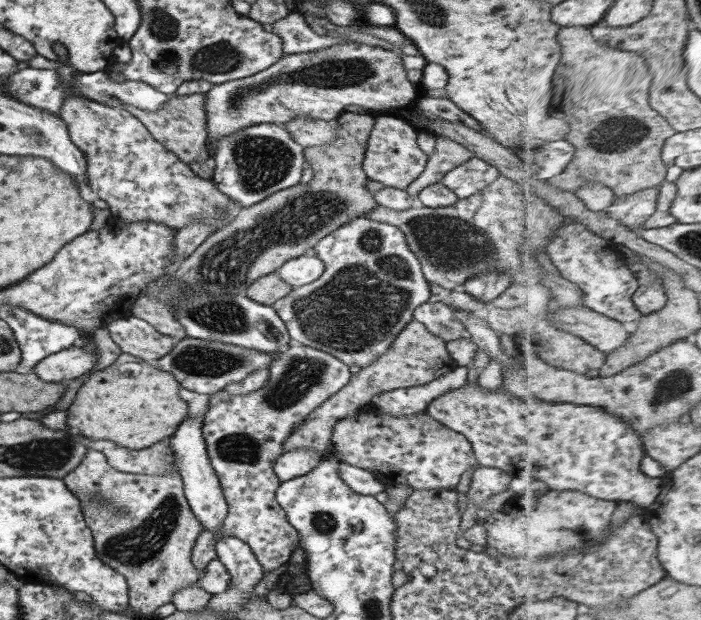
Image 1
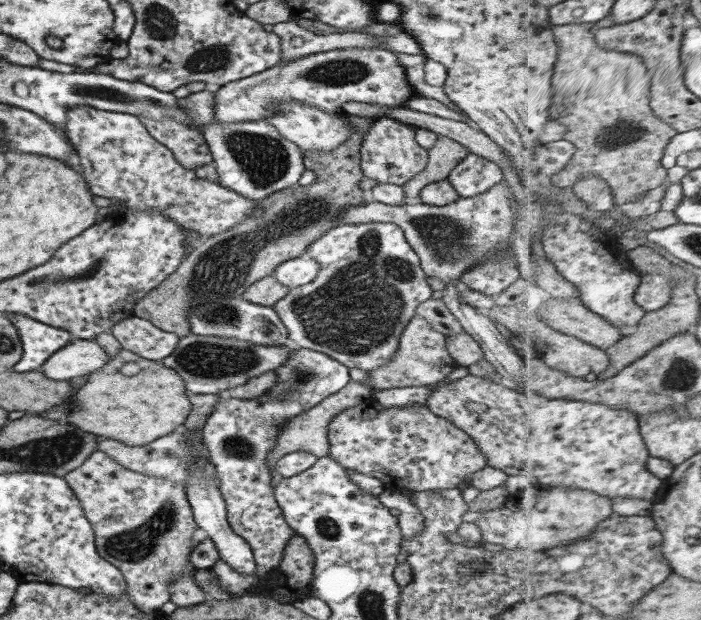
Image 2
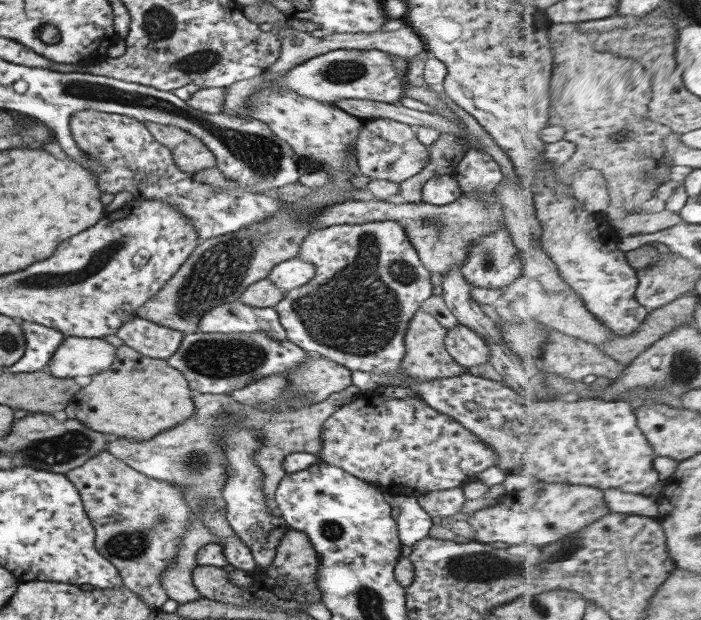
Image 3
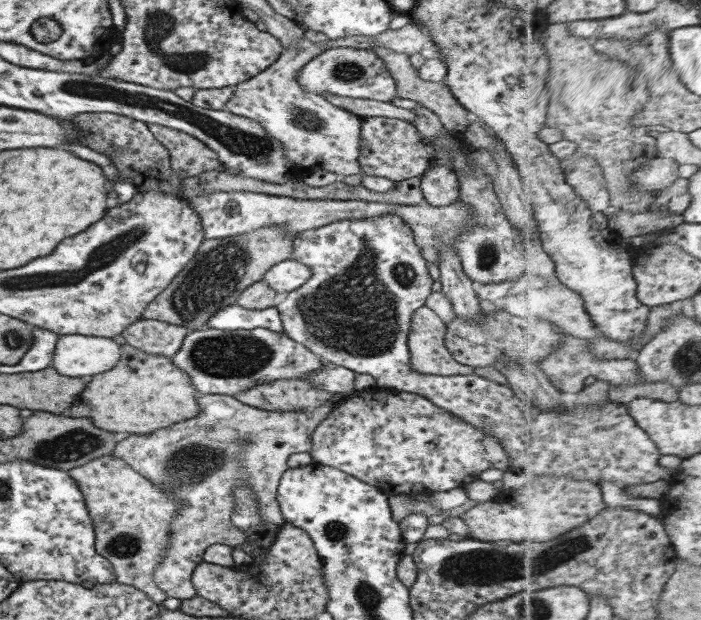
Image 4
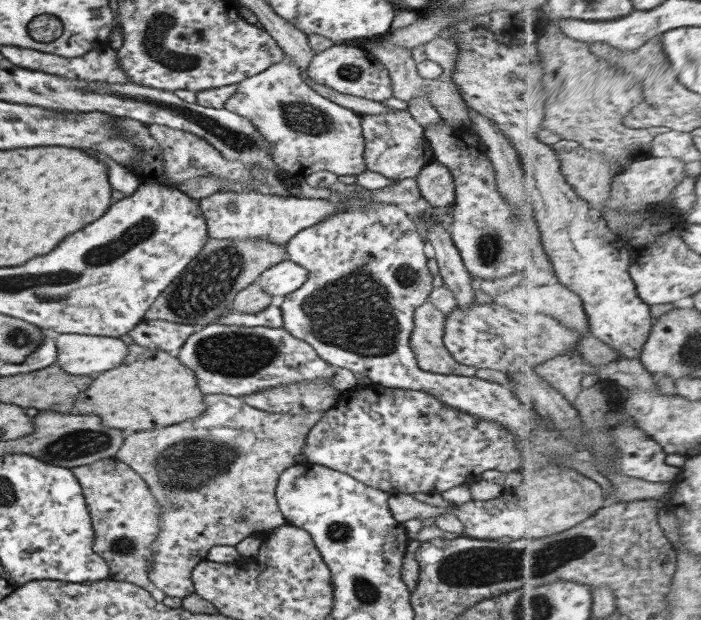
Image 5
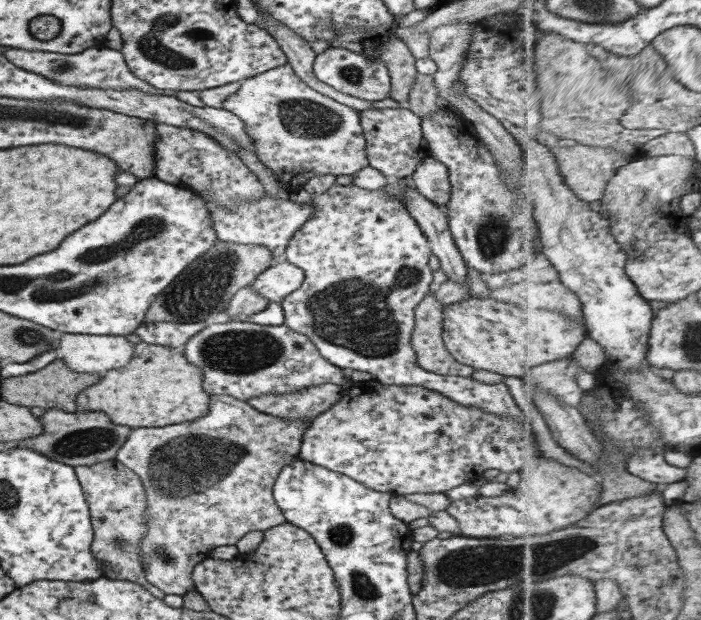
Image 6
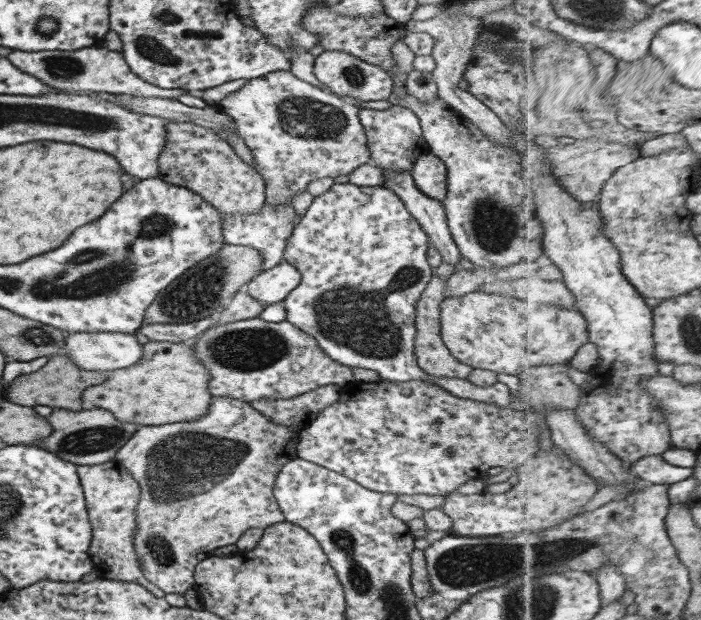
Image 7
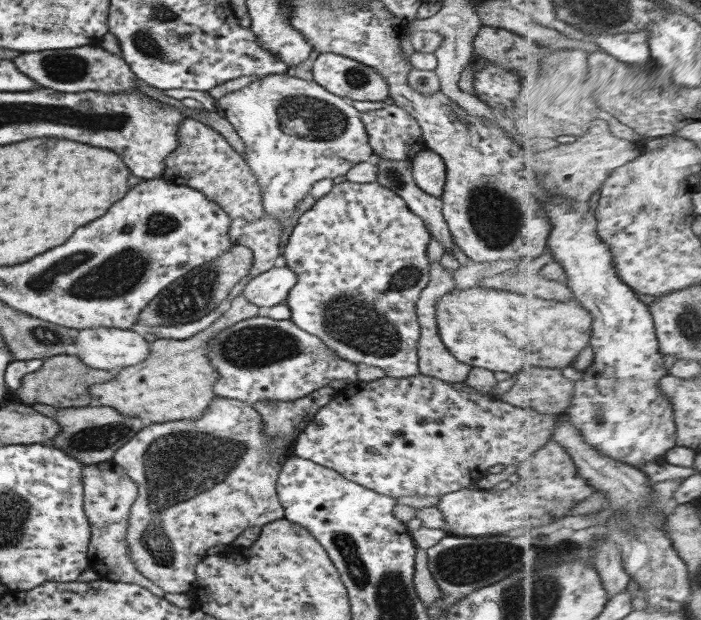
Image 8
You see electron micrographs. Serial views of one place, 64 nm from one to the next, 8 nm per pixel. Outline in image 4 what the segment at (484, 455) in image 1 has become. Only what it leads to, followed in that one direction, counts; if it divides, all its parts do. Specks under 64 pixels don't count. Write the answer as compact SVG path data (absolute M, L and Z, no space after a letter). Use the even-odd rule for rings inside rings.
M384 216L384 217L372 217L365 220L346 220L337 221L333 224L322 226L321 228L309 229L305 232L300 232L294 238L293 259L305 266L312 269L312 276L295 291L289 292L287 298L280 304L277 309L280 313L281 324L283 325L283 332L296 340L297 343L304 344L310 352L314 352L324 362L332 363L336 366L341 366L352 370L357 374L370 374L376 380L378 387L382 387L385 390L398 390L404 392L412 392L414 394L420 394L436 404L438 408L446 412L452 412L454 416L458 416L460 420L472 424L474 428L480 428L484 430L486 434L494 436L504 446L504 450L508 452L510 460L512 460L512 467L510 470L514 473L522 473L523 476L533 476L537 478L542 476L548 477L576 477L578 480L592 480L592 482L614 482L621 486L623 484L652 484L652 482L660 482L666 480L672 480L676 470L670 470L663 465L663 453L660 450L660 446L656 444L655 440L648 434L647 429L642 428L639 425L639 421L635 416L632 416L631 408L628 403L606 403L606 405L580 405L571 403L568 409L564 411L554 411L554 409L542 408L536 402L526 402L517 397L510 386L498 384L493 380L482 378L474 374L470 375L454 375L454 376L434 376L428 374L420 374L412 368L410 364L410 350L408 350L408 334L411 328L412 315L415 310L418 310L421 306L426 304L426 299L429 294L432 294L432 277L428 273L428 264L421 256L420 248L414 240L414 233L412 230L396 216Z

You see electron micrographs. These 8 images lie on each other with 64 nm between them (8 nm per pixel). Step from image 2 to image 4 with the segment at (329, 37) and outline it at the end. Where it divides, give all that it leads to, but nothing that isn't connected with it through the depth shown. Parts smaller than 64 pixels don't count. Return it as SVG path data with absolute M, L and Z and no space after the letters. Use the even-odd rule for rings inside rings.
M408 23L400 29L386 29L382 33L370 35L346 36L344 38L329 39L326 44L318 46L306 37L302 37L296 47L283 49L278 60L264 72L250 80L236 85L232 98L225 109L238 116L245 116L258 121L264 131L284 145L284 155L292 163L292 176L303 177L316 170L335 172L340 177L350 176L362 172L360 168L360 135L363 118L340 108L324 96L317 96L314 92L306 92L296 75L298 71L312 57L318 56L328 48L356 48L368 50L370 48L390 48L402 54L420 53L424 43L432 40L422 24Z

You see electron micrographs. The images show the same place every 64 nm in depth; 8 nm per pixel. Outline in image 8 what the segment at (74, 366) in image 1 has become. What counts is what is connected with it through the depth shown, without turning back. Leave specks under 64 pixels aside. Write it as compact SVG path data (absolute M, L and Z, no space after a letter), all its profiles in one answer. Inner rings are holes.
M92 328L80 330L74 339L72 354L80 358L82 364L98 370L119 370L138 364L150 353L150 342L133 331L118 328Z

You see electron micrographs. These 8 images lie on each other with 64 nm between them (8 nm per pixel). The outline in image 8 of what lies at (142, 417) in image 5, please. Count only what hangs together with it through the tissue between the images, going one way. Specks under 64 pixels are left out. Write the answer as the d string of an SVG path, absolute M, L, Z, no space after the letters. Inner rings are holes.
M243 293L234 297L230 308L206 332L197 333L188 340L155 339L144 361L116 370L116 376L107 383L93 384L88 389L91 406L108 406L132 418L140 418L144 425L175 420L196 420L208 408L214 393L214 383L220 377L208 360L208 341L222 330L238 322L258 317L260 307L252 304Z

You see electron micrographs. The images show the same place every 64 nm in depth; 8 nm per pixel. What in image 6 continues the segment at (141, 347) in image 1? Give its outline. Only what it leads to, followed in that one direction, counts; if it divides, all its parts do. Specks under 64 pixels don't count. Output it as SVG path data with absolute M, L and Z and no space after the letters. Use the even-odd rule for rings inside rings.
M150 322L143 323L133 334L140 336L142 342L168 346L176 352L183 352L185 344L192 336L207 328L205 322L176 323L176 322Z

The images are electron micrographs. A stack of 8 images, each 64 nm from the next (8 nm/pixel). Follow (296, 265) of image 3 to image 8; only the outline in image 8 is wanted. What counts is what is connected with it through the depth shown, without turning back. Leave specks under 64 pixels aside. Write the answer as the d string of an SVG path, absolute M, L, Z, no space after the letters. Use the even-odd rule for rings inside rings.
M287 265L272 267L248 281L243 288L243 295L258 307L270 308L286 302L296 282L296 273Z

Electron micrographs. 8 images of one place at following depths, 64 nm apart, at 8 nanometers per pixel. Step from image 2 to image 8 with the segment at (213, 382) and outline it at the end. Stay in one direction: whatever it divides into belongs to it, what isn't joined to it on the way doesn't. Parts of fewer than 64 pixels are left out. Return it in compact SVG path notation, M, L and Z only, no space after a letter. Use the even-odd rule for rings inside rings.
M258 316L226 328L208 341L208 360L220 374L214 383L216 397L236 399L250 405L262 400L294 401L325 387L332 380L354 382L358 378L358 364L342 360L324 344L324 340L297 328L290 319L271 320Z

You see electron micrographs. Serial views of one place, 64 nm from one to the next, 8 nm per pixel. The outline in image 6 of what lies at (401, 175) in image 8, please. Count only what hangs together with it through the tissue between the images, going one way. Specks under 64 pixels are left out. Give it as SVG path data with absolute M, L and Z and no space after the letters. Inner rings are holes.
M409 188L402 203L429 240L431 255L438 258L448 280L464 284L468 274L467 265L450 233L446 208L428 201L416 188Z

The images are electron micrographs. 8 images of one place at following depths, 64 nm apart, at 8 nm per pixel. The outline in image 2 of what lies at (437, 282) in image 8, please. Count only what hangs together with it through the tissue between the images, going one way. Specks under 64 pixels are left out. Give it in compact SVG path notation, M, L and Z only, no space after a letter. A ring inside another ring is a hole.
M415 316L410 320L407 328L404 328L402 335L400 335L400 347L396 349L396 355L380 365L380 367L368 371L366 381L358 382L351 379L351 381L342 390L327 396L320 404L316 404L314 408L310 408L306 412L300 413L298 416L294 416L292 420L288 420L282 428L280 428L280 434L278 434L278 440L276 440L276 446L268 452L267 466L270 469L272 475L272 488L283 479L278 472L276 472L276 462L286 456L289 452L306 451L315 454L317 458L328 455L328 424L332 422L334 416L338 416L340 412L348 410L348 408L354 408L361 401L371 398L375 391L386 390L388 388L406 388L431 385L438 382L446 375L454 372L458 368L455 360L450 356L445 342L446 337L440 332L436 332L430 327L430 324L426 320L421 318L422 316Z

